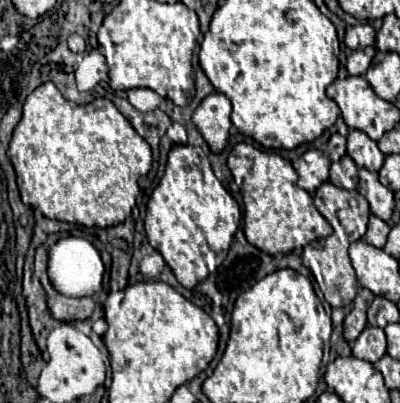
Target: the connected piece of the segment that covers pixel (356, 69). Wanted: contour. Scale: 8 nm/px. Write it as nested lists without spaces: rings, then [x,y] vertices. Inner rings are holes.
[[[375,47],[353,51],[349,55],[349,59],[347,59],[347,71],[349,71],[349,75],[363,75],[369,69],[369,65],[371,65],[373,55],[375,55]]]

